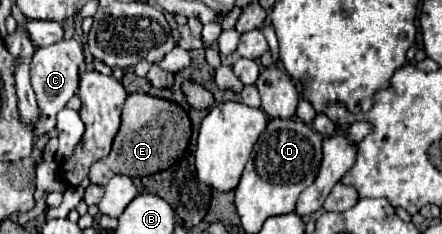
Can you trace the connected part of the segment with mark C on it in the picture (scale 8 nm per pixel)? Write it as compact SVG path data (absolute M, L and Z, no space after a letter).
M65 39L61 43L41 47L35 51L33 63L31 63L31 85L33 85L39 109L43 111L45 119L51 119L55 123L57 113L77 93L81 63L83 63L83 49L81 49L81 41L77 41L77 39Z

